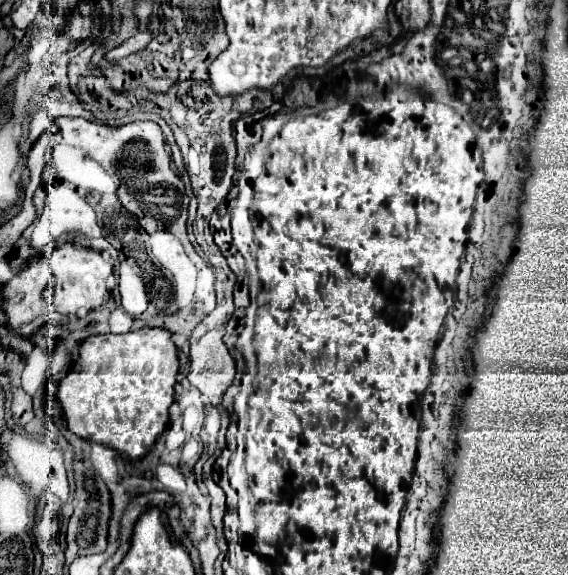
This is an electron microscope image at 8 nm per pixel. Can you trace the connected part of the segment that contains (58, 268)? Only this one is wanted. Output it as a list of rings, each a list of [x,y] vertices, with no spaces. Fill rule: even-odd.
[[[62,242],[52,254],[50,254],[52,274],[54,274],[54,300],[52,306],[60,314],[76,314],[80,310],[96,310],[102,306],[108,298],[108,276],[112,274],[112,266],[102,258],[100,252],[74,246],[70,242]]]

